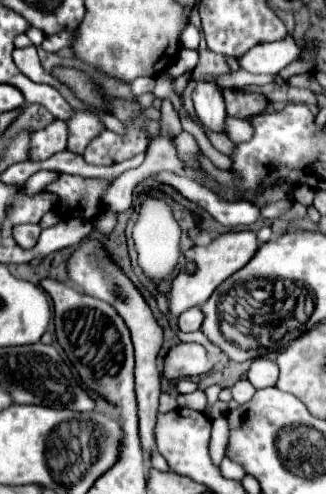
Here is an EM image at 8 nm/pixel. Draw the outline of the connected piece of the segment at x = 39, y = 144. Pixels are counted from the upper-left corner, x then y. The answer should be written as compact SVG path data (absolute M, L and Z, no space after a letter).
M55 119L46 128L34 132L30 142L30 158L46 160L52 154L65 150L68 137L66 122Z

